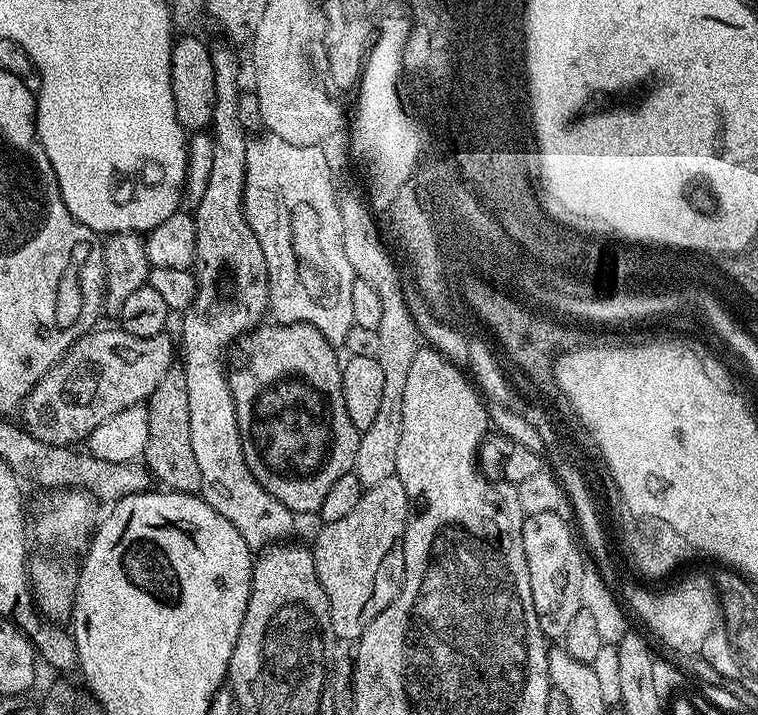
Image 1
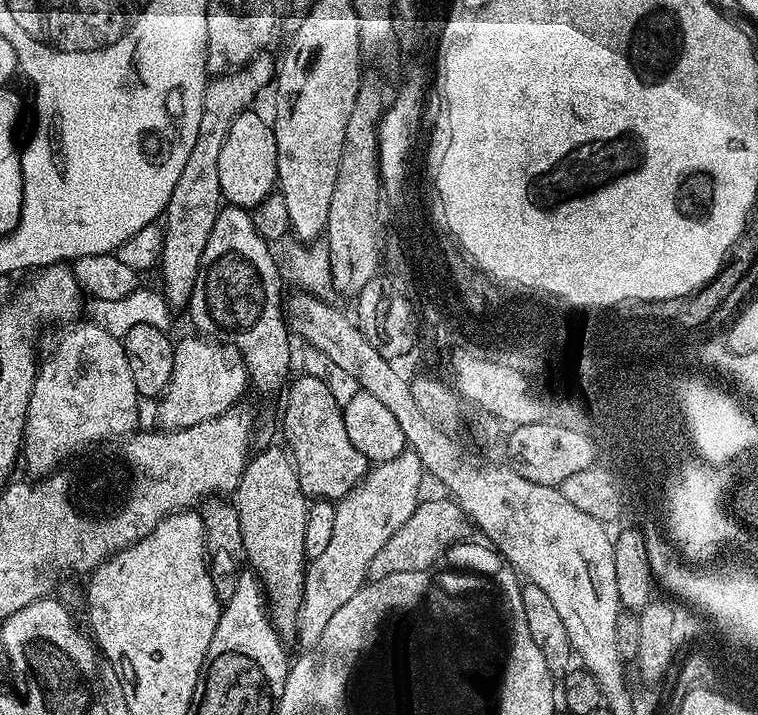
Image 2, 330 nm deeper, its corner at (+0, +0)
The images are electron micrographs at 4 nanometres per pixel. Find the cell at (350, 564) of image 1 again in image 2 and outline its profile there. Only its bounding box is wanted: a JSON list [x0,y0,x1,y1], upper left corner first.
[371,498,466,577]

